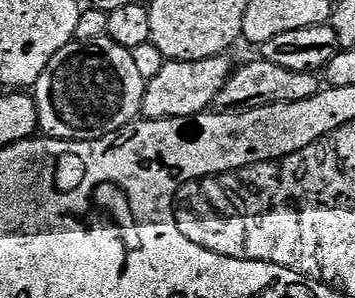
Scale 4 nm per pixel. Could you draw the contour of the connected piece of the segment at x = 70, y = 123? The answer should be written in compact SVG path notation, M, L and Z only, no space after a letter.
M107 36L83 41L77 48L71 57L63 56L53 66L54 78L50 81L54 113L59 123L70 129L69 136L76 141L93 141L139 120L147 82L140 75L130 50L120 47L120 43Z

